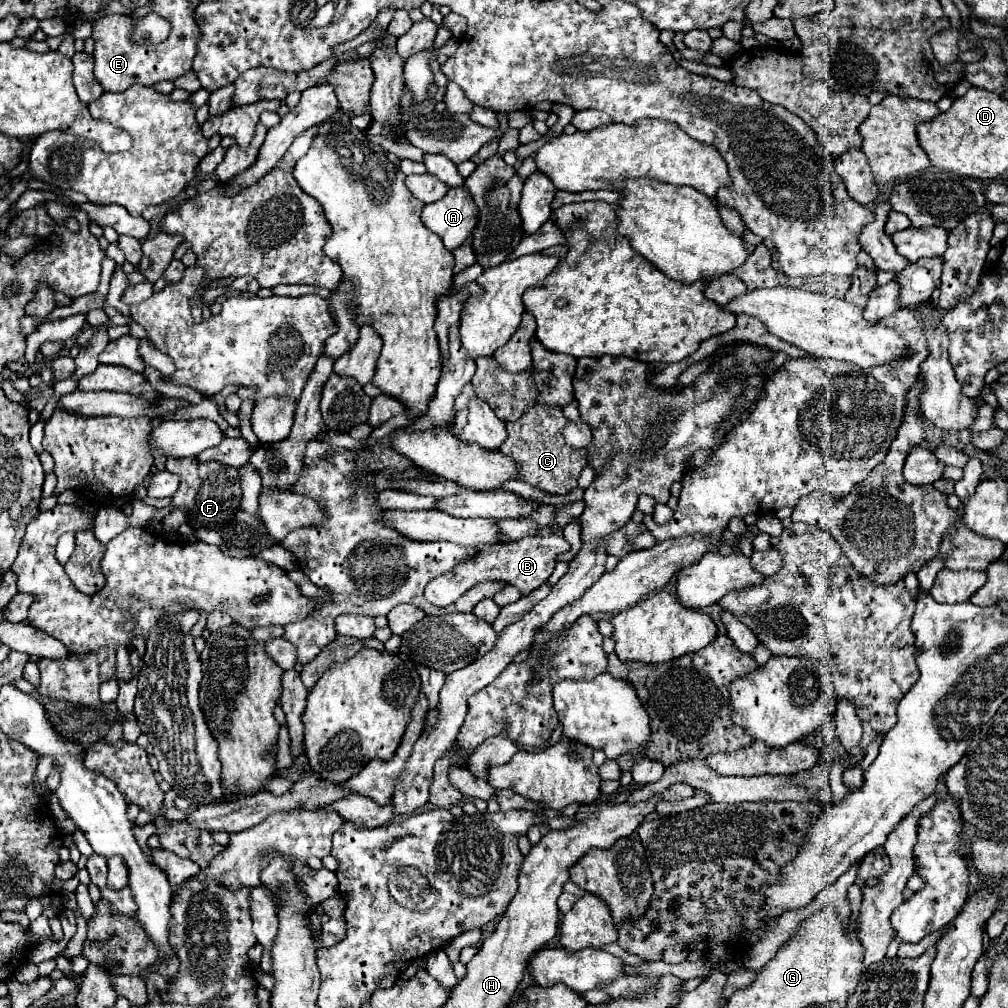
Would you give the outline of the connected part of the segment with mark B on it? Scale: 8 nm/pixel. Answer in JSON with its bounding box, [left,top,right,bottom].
[424,505,570,607]

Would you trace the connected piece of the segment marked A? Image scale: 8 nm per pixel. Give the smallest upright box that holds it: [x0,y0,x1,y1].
[422,187,476,251]

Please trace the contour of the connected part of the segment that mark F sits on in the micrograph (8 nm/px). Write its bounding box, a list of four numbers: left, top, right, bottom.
[166,457,242,531]

